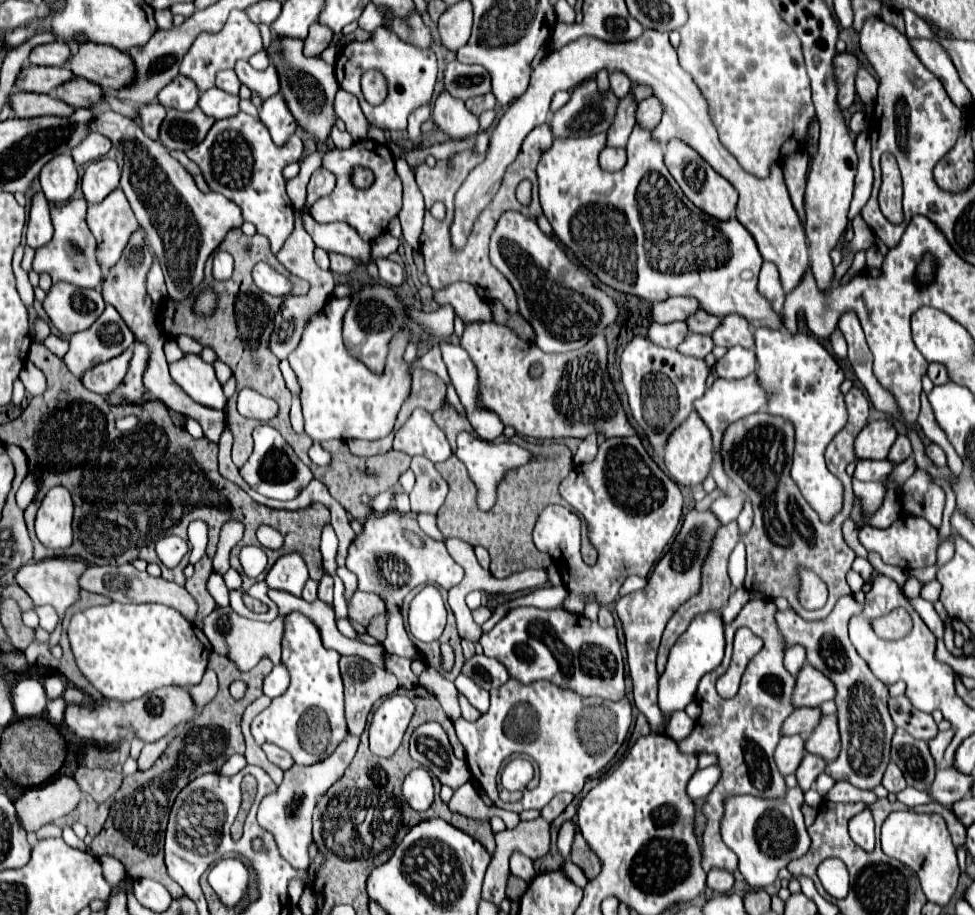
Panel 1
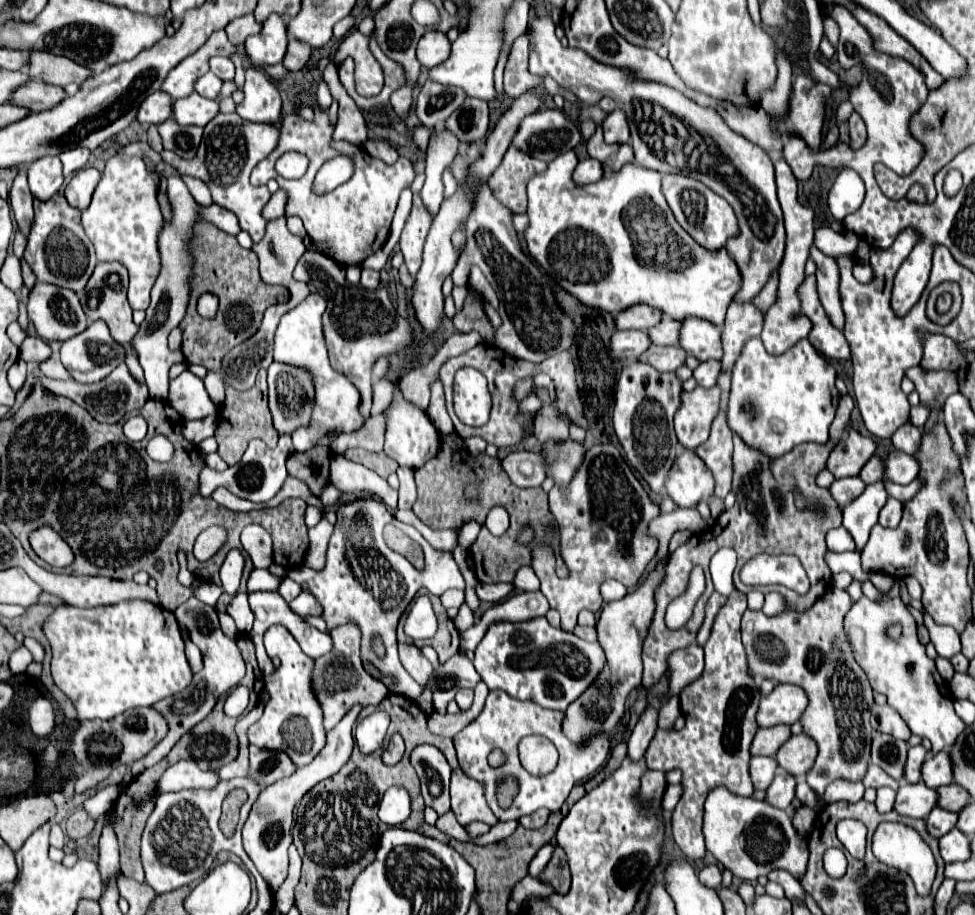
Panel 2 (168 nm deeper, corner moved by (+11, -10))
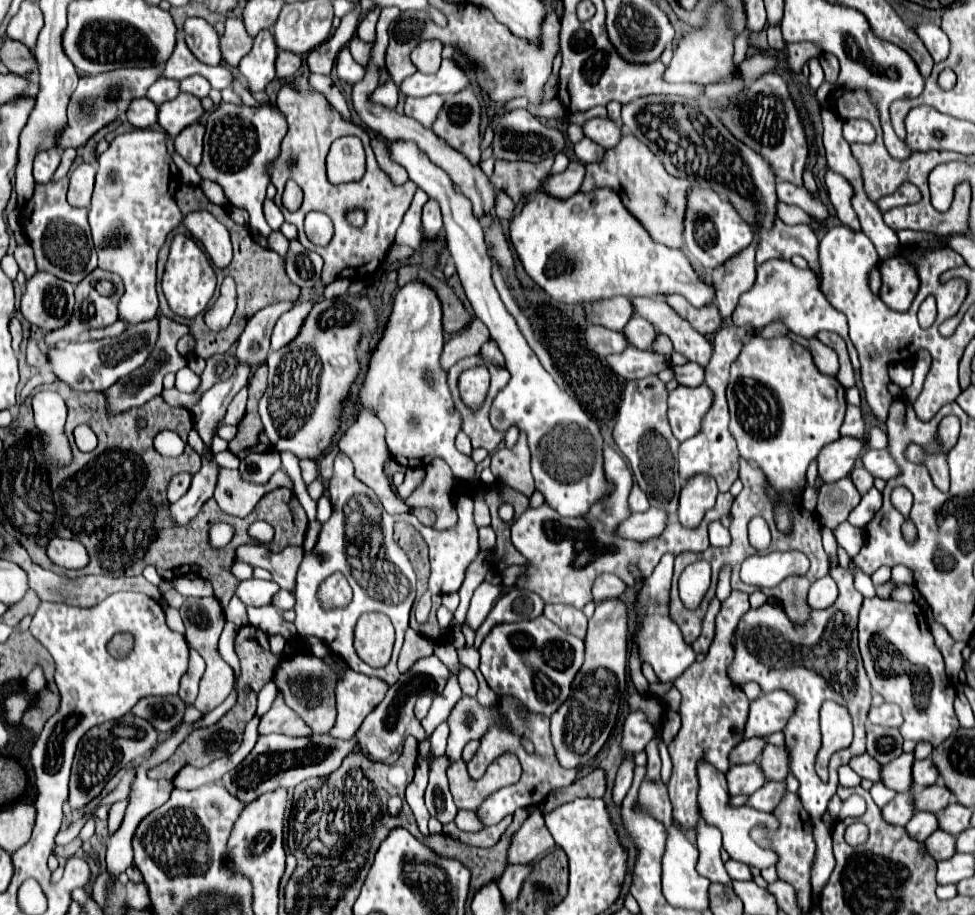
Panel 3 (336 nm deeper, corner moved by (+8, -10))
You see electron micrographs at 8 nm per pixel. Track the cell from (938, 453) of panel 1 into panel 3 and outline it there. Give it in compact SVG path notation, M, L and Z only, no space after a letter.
M867 450L861 456L861 466L877 478L889 480L899 476L899 468L887 450Z

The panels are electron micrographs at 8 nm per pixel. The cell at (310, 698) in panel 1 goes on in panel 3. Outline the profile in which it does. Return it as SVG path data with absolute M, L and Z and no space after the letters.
M277 694L269 712L261 716L259 732L261 734L277 732L277 734L289 734L289 736L309 736L311 734L309 726L285 704L281 694Z

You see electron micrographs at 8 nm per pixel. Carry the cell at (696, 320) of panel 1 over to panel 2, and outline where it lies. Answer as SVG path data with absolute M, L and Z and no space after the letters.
M664 318L658 326L648 330L650 338L658 346L672 346L680 342L680 322L674 318Z

